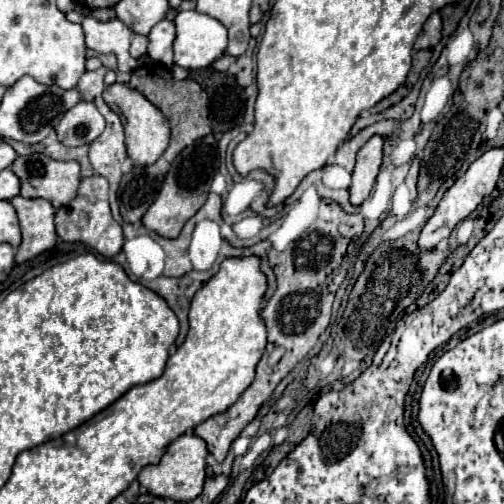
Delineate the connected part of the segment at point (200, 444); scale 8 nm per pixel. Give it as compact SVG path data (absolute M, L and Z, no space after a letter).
M193 432L181 434L167 450L167 454L161 458L155 466L145 466L139 472L139 484L147 488L153 496L159 498L171 498L175 502L189 502L195 500L203 490L205 480L205 458L207 458L207 444L195 436Z

